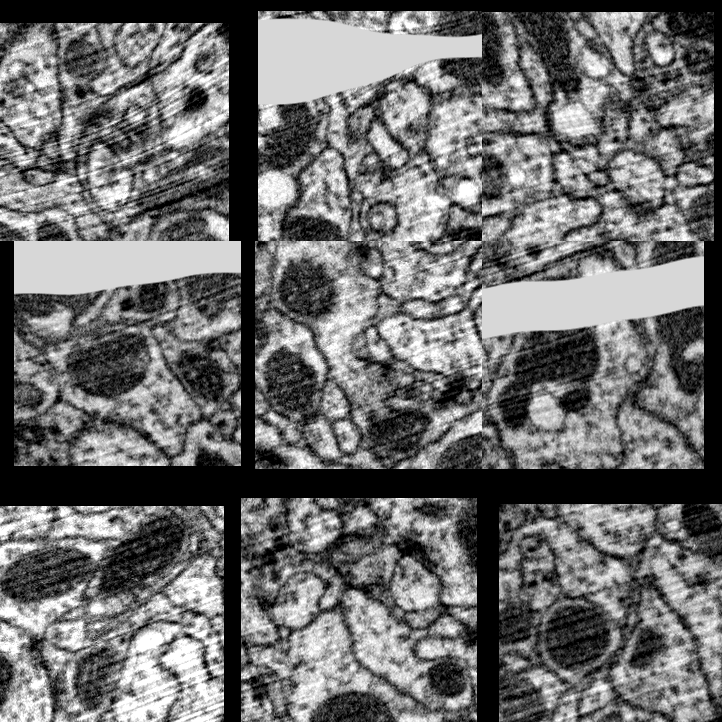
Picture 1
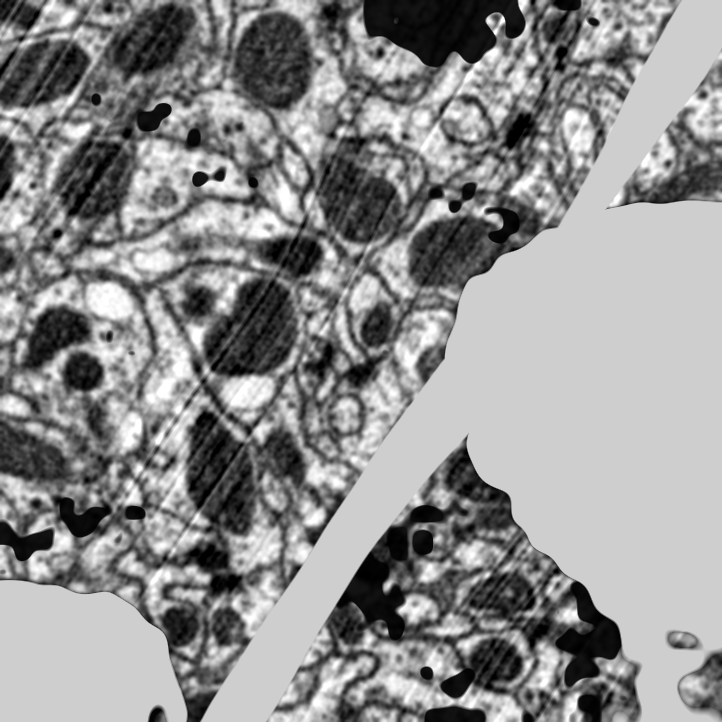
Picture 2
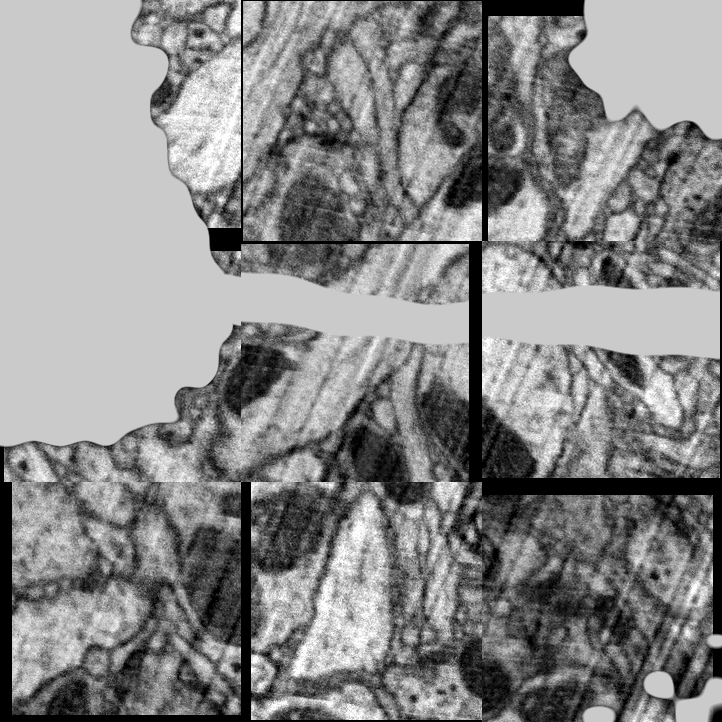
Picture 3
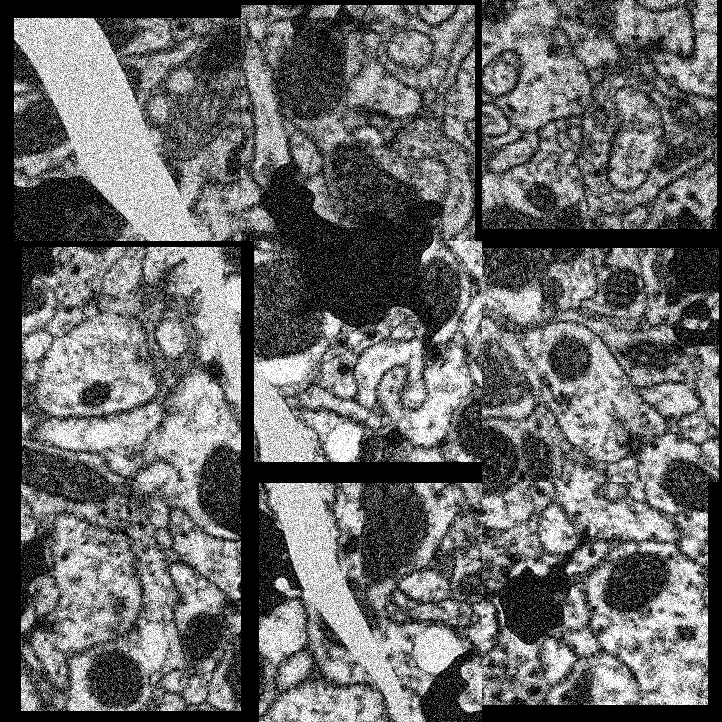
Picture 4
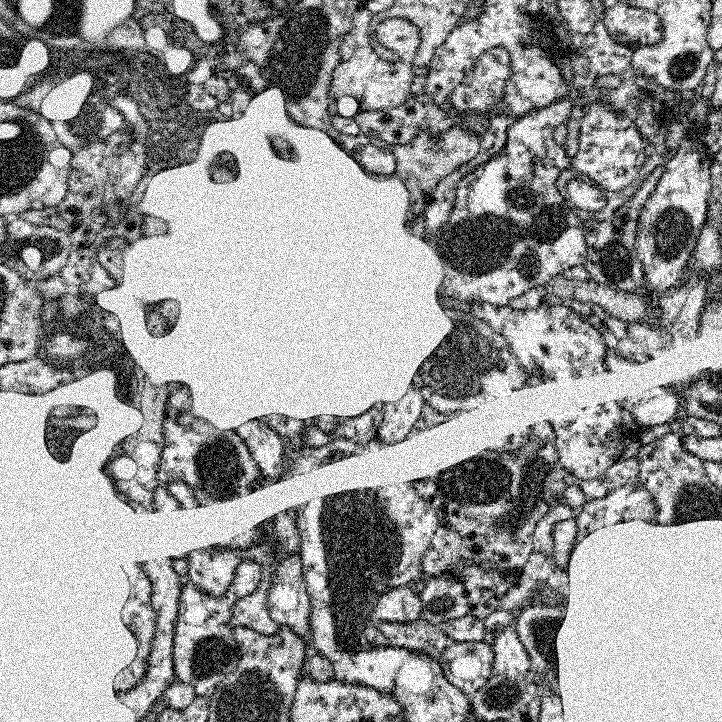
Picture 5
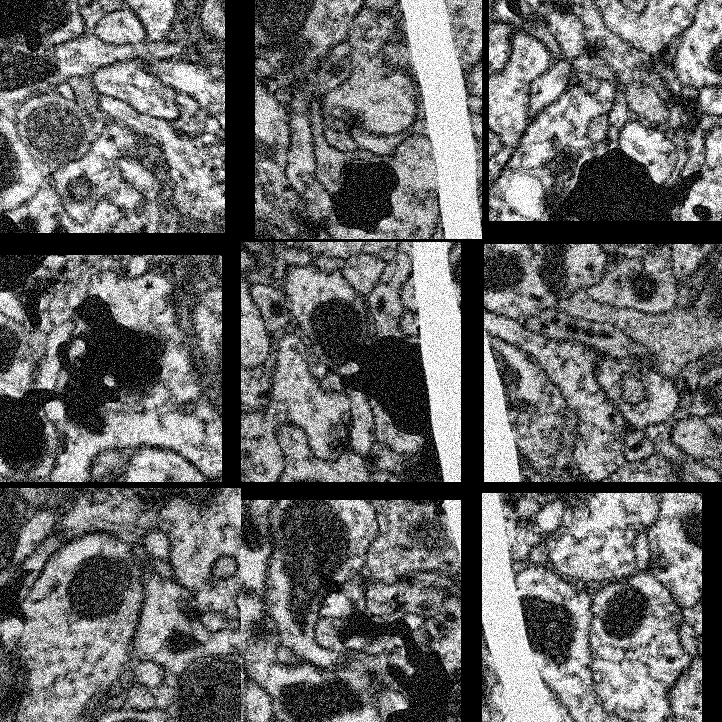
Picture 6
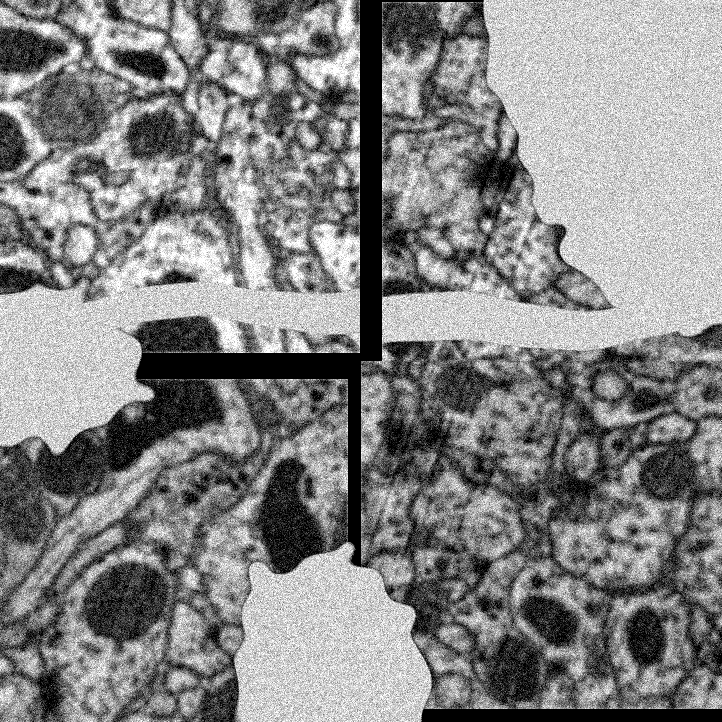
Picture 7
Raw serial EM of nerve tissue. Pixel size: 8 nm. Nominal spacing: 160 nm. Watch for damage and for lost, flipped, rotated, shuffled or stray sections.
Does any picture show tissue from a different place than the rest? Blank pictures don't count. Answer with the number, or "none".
3

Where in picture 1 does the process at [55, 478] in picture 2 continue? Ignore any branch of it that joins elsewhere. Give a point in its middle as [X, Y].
[254, 504]

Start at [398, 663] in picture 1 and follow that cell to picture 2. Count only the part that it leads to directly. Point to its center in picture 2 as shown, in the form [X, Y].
[184, 627]

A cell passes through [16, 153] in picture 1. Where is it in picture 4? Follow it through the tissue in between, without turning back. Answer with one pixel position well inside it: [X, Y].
[488, 119]

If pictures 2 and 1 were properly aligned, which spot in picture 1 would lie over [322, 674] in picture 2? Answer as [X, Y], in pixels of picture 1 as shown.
[536, 213]

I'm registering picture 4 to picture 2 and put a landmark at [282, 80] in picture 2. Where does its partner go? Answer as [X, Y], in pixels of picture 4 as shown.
[318, 91]

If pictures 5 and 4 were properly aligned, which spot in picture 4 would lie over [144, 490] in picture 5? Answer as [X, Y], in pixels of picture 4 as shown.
[153, 508]

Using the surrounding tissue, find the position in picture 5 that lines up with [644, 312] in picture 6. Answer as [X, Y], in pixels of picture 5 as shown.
[617, 292]

